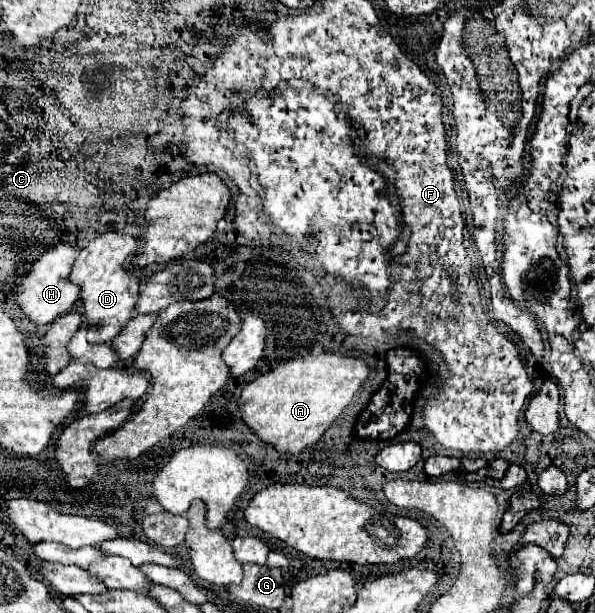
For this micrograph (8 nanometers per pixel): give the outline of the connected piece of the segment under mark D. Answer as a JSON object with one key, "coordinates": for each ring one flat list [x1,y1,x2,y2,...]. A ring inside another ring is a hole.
{"coordinates":[[108,231,92,239,78,255,70,281,80,285,80,299,84,303,84,315,88,321,88,341,90,343,108,343,112,341,136,315,136,301,140,297,140,277,128,267,130,259,136,255,138,241,132,235],[98,321,102,327,96,329]]}

